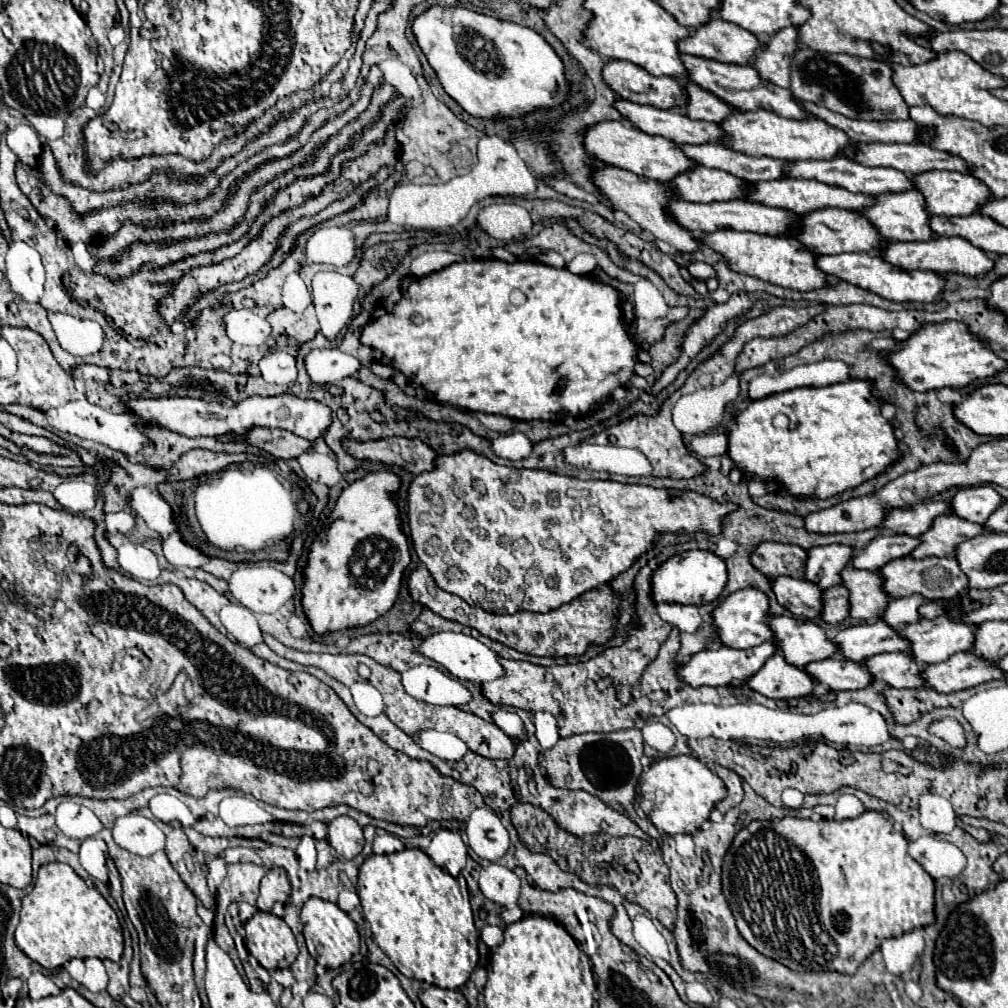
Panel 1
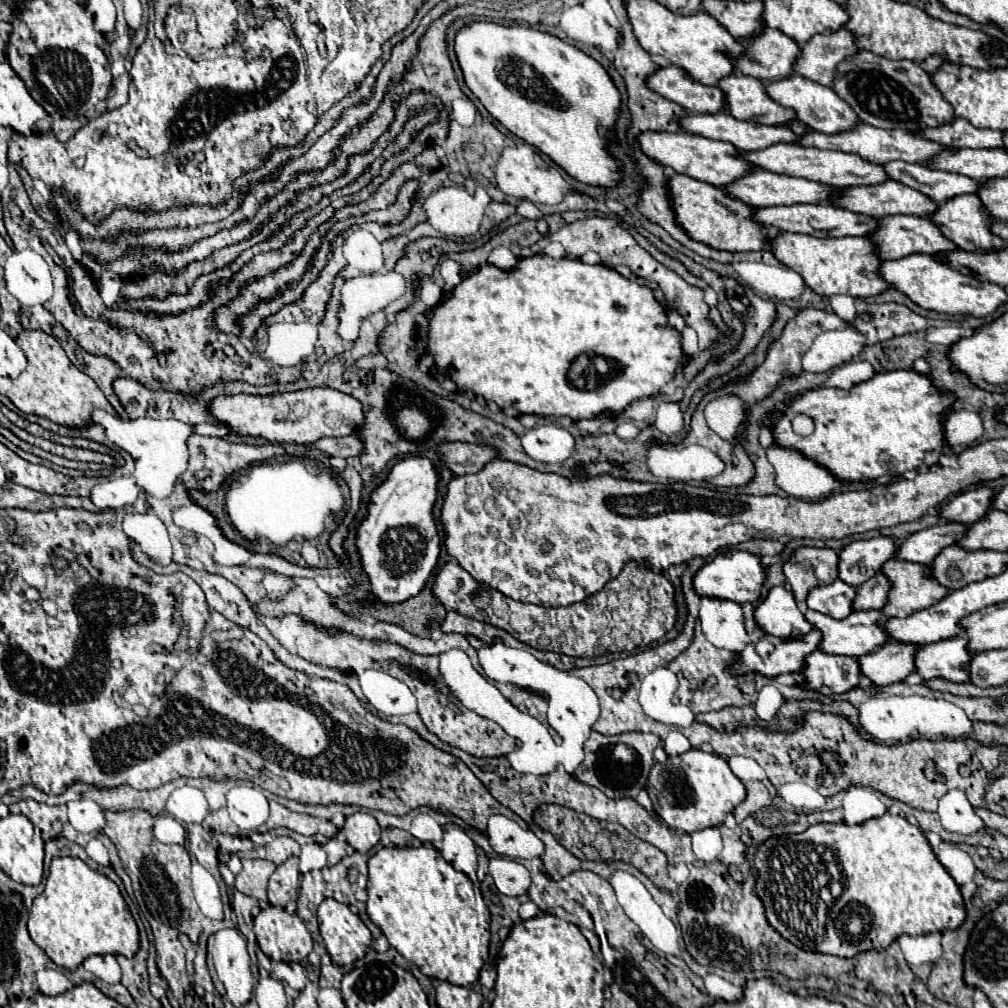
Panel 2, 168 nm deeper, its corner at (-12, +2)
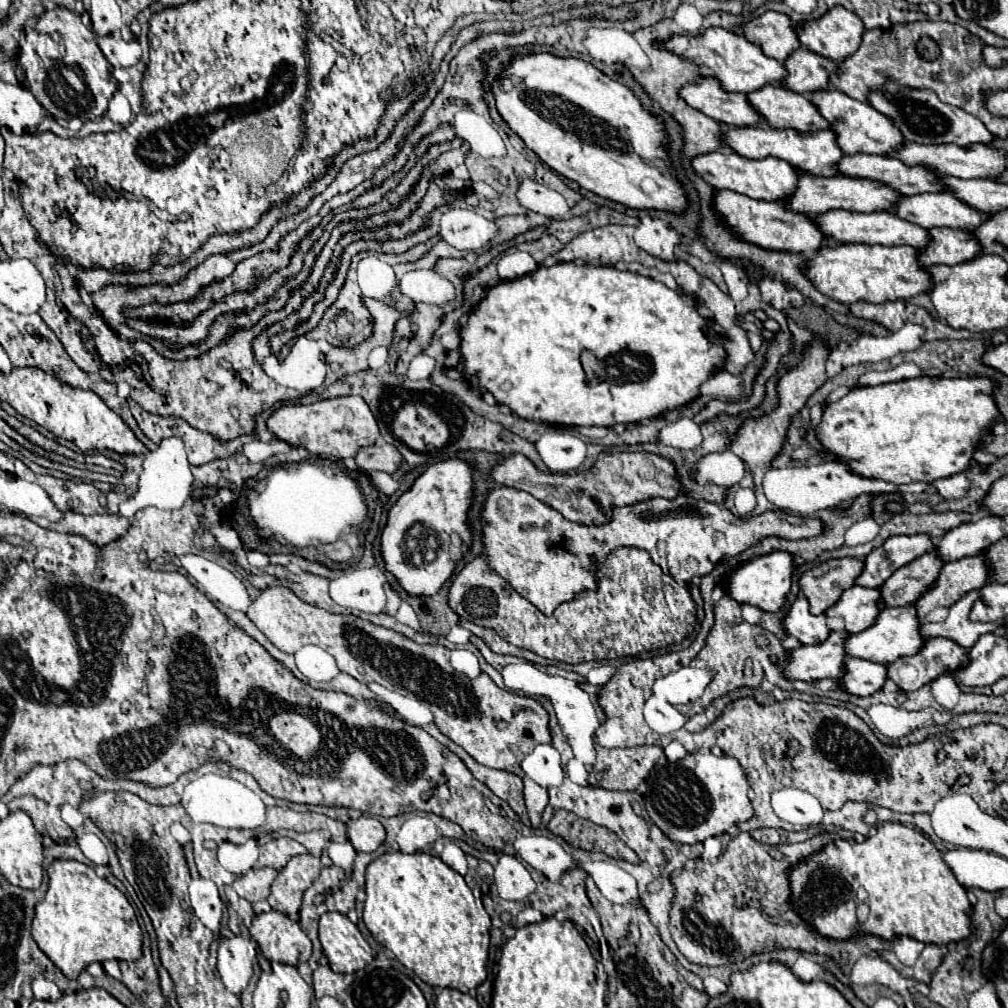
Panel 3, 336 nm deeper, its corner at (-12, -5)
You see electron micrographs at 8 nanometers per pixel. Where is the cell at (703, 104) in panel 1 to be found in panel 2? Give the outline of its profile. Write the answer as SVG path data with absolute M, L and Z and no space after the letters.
M736 70L732 76L720 80L718 86L726 94L728 112L738 120L752 120L768 126L788 124L796 120L796 112L774 102L766 94L766 84L758 78L744 76Z

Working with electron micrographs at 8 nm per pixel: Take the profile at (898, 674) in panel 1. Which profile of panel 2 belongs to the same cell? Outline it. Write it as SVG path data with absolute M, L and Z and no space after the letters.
M964 636L928 644L916 654L916 672L926 680L940 676L952 682L970 682L972 656Z

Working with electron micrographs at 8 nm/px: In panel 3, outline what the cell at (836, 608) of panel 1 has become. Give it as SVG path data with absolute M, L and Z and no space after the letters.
M922 555L912 563L894 571L880 591L884 591L884 607L912 605L938 577L942 561L934 555Z

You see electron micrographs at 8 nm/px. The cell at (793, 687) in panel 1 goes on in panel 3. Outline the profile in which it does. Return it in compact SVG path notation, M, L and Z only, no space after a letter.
M848 657L844 661L844 675L840 677L840 685L846 693L868 697L876 693L884 685L884 681L886 681L884 665L856 657Z

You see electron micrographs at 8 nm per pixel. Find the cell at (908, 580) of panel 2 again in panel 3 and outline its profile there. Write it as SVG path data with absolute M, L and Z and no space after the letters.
M964 557L958 561L944 563L940 569L940 579L936 579L936 587L920 595L914 603L918 619L924 619L936 607L950 607L964 593L972 589L980 589L988 583L988 569L984 557Z

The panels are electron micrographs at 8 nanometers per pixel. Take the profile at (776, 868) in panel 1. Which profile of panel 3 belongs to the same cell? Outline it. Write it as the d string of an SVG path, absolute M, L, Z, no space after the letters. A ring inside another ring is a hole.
M884 823L878 827L876 835L872 837L866 837L862 843L858 841L834 841L834 843L826 843L820 851L814 851L812 855L800 859L800 863L792 865L788 869L788 885L790 885L790 899L788 899L788 905L800 915L800 919L812 929L816 931L816 935L824 935L824 939L852 939L852 935L876 935L884 941L892 941L894 937L900 937L900 935L906 935L906 937L912 937L920 943L934 943L934 945L948 945L948 943L954 943L954 941L962 941L970 935L970 901L966 897L966 889L956 881L956 877L952 875L952 869L942 861L940 857L940 851L916 829L912 827L906 827L902 823ZM860 891L866 891L866 899L860 899Z

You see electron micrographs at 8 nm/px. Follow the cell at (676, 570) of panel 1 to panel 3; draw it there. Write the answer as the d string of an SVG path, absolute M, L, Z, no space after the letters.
M770 553L762 557L754 557L746 561L744 565L732 569L732 573L726 575L726 593L738 601L748 603L754 607L760 607L762 611L780 611L786 593L790 591L790 577L792 577L792 555L790 553Z

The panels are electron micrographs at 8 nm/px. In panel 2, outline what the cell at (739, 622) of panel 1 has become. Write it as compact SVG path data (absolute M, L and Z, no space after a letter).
M782 586L772 588L768 598L756 606L756 622L768 634L780 638L804 636L814 628L796 606L794 594Z

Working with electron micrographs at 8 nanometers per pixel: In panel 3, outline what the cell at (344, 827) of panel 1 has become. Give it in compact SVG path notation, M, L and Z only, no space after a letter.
M362 815L348 823L348 839L356 851L372 853L378 849L380 843L384 843L386 833L382 823L376 817Z

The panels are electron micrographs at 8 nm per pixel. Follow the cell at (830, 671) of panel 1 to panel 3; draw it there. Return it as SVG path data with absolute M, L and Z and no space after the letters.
M936 637L926 639L924 647L916 655L900 657L886 665L886 671L888 679L894 681L900 691L908 693L960 665L966 665L966 651L950 639Z

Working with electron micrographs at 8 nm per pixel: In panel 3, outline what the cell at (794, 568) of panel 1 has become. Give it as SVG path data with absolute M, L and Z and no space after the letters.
M852 557L828 559L808 571L798 579L800 591L810 603L812 615L822 615L832 607L844 589L854 585L854 579L862 571L862 561Z

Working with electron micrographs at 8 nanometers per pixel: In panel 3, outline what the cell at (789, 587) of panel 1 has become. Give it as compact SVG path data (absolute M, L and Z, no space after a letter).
M854 585L840 595L836 605L832 605L826 611L826 617L840 617L848 633L860 633L868 629L878 617L880 613L880 609L876 607L878 597L880 597L878 589L866 589Z

